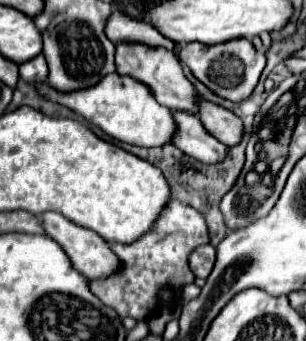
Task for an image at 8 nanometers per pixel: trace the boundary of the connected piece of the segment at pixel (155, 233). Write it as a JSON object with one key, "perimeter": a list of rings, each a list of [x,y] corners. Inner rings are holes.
{"perimeter":[[[171,201],[163,207],[153,227],[143,233],[133,243],[113,243],[111,251],[119,257],[121,269],[109,277],[89,281],[89,289],[93,295],[101,299],[107,307],[113,307],[119,317],[133,317],[135,321],[149,319],[157,311],[157,293],[163,285],[171,285],[181,289],[187,283],[193,283],[195,275],[189,269],[189,253],[209,243],[209,233],[205,227],[205,219],[197,215],[197,211],[185,203]]]}

